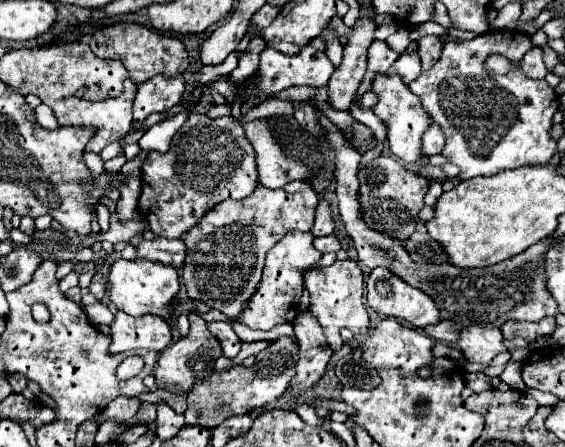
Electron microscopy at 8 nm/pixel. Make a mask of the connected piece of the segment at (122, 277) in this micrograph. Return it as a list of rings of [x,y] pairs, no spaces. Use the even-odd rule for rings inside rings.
[[[137,258],[133,262],[129,260],[117,260],[111,266],[109,272],[109,298],[117,306],[117,310],[123,310],[131,316],[145,316],[145,314],[157,314],[169,320],[169,324],[175,324],[175,316],[171,312],[171,304],[179,292],[179,274],[173,266],[165,266],[161,262],[149,262],[143,258]]]

